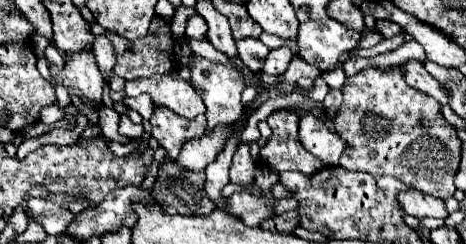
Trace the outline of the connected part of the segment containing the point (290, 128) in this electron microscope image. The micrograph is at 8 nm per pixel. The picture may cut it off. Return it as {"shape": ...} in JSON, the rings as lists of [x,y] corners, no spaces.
{"shape":[[[279,109],[267,117],[267,125],[273,135],[267,139],[267,145],[261,149],[261,165],[283,173],[287,169],[303,171],[313,175],[323,167],[323,163],[303,149],[297,137],[299,115],[289,109]]]}

